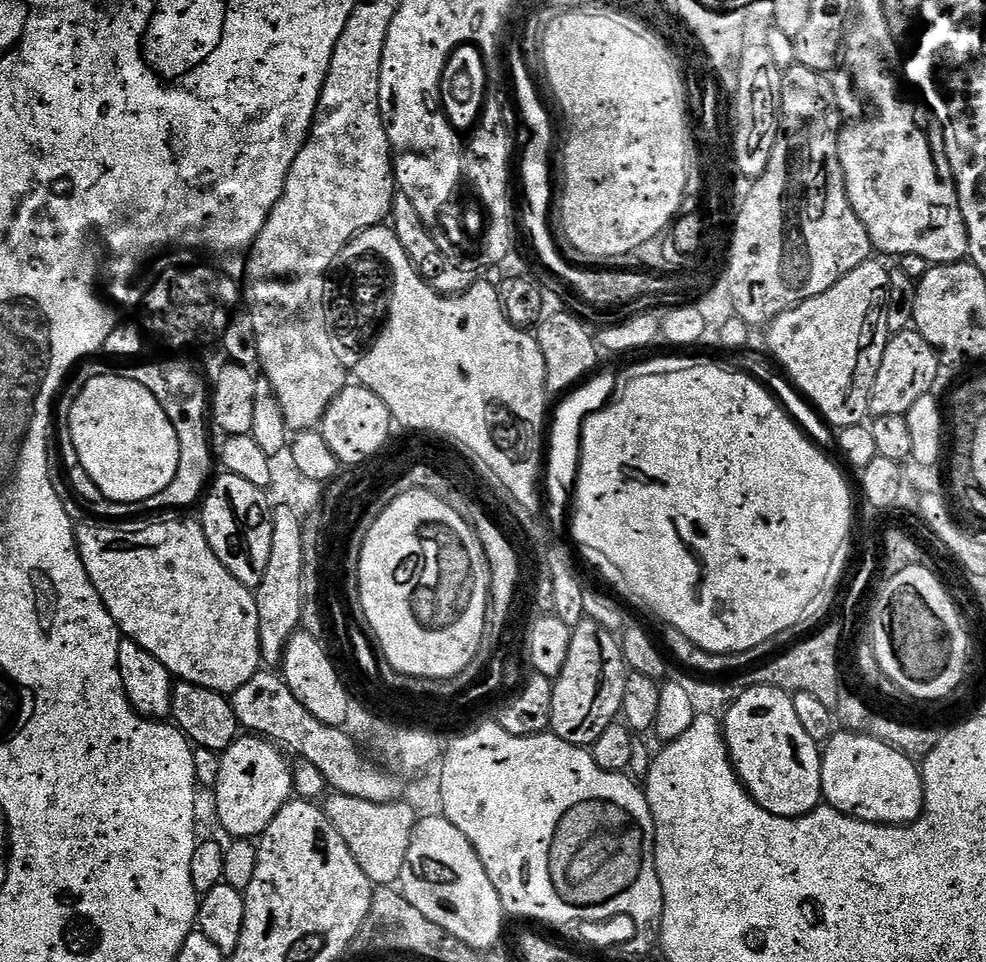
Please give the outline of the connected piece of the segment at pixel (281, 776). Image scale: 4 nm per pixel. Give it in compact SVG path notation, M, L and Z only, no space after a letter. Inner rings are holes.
M244 734L224 751L220 758L218 782L214 789L216 795L216 816L220 824L229 832L229 837L238 840L252 840L263 836L266 826L274 822L274 814L282 810L294 796L292 764L289 757L273 741L265 740L255 734Z

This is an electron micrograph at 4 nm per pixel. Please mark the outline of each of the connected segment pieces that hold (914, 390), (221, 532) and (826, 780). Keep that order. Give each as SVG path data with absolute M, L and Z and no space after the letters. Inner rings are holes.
M907 330L889 335L886 354L882 354L882 366L878 366L878 378L874 378L874 386L870 390L869 413L873 417L886 414L907 416L910 406L914 406L918 398L933 391L932 387L940 376L940 363L942 360L936 349L919 332Z
M229 472L218 476L211 481L212 489L211 484L207 489L208 497L204 500L204 509L198 513L198 519L204 525L210 550L218 554L222 566L226 566L226 570L230 570L238 582L254 590L262 578L266 578L266 565L270 563L270 542L274 538L274 505L265 489L246 482L246 478L238 478L238 474Z
M838 730L823 745L820 757L822 796L827 807L871 824L912 824L924 813L924 777L917 761L878 738Z

